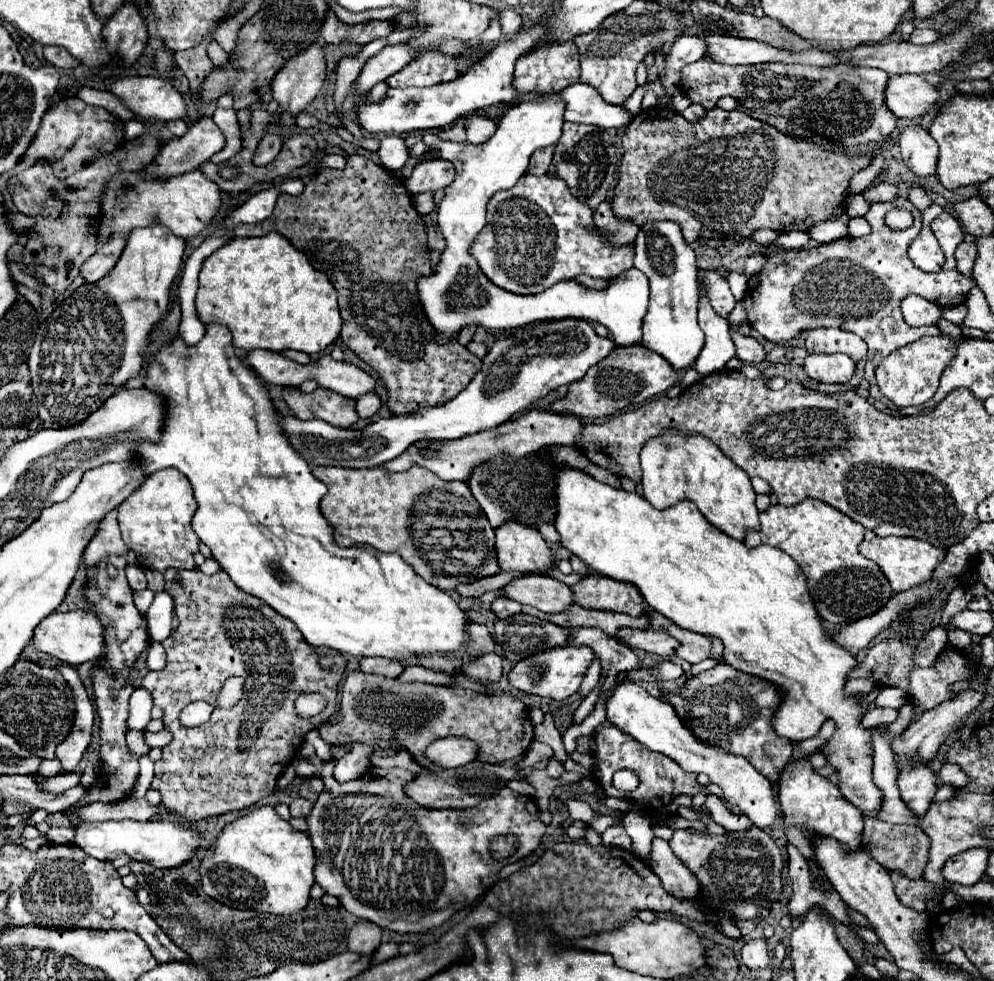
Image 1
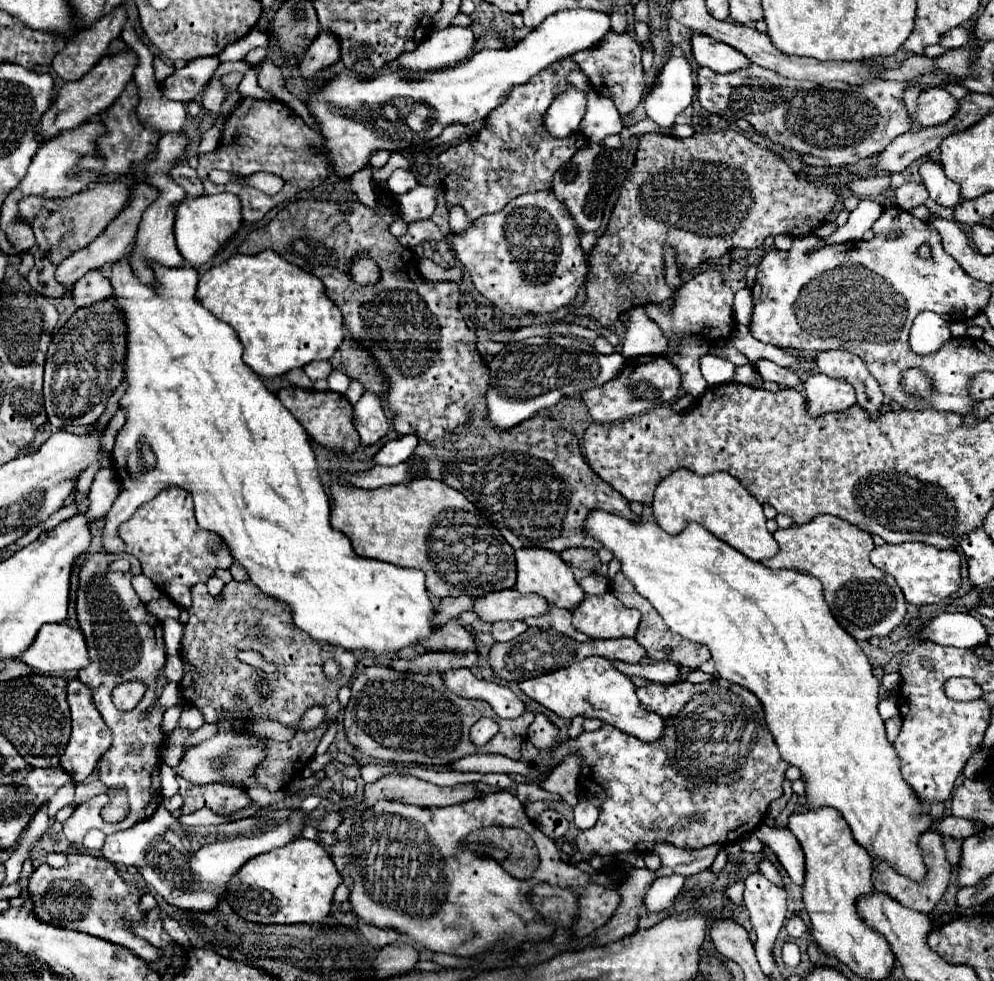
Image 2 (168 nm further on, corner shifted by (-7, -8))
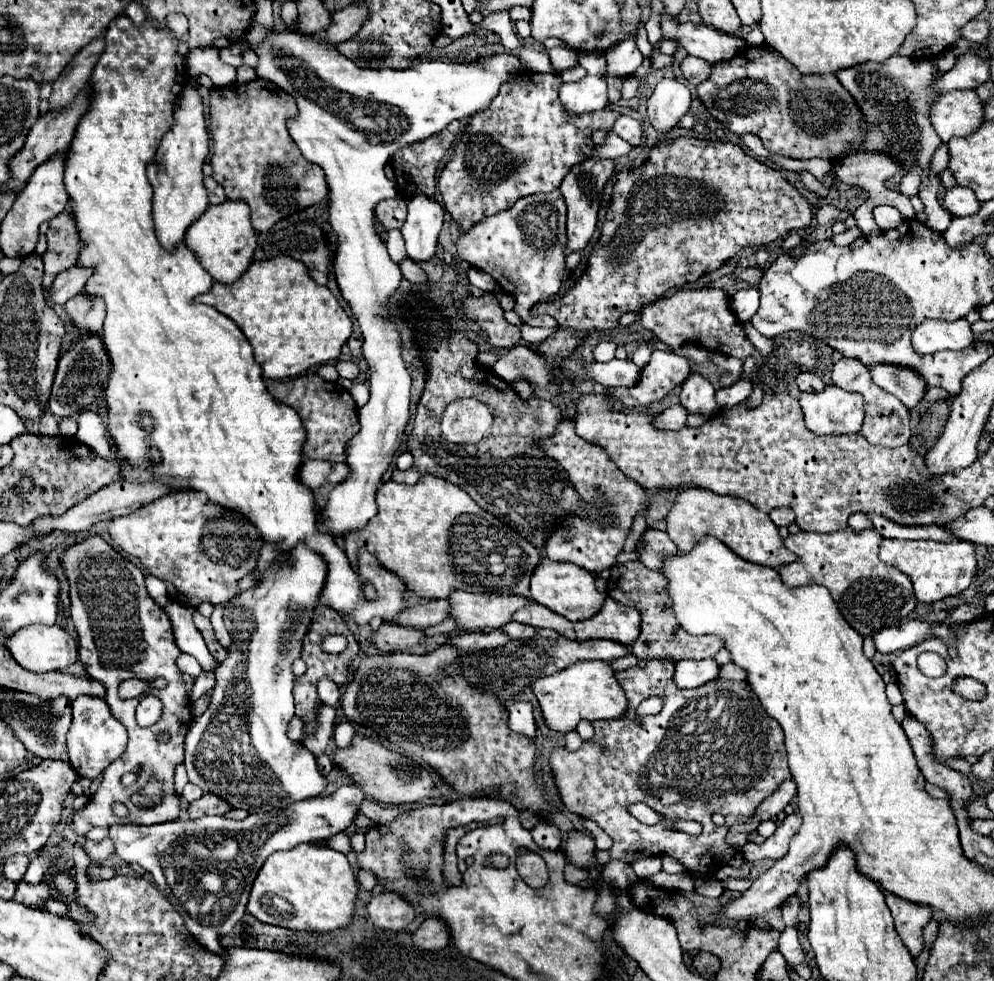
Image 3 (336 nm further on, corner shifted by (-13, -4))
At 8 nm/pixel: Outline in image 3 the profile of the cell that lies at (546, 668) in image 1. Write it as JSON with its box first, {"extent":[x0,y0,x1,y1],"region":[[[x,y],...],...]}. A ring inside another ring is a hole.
{"extent":[532,660,626,734],"region":[[[602,660],[574,662],[574,666],[566,670],[538,678],[532,684],[532,692],[538,698],[546,726],[558,734],[576,730],[580,720],[594,722],[602,718],[618,718],[626,712],[626,694],[614,678],[614,670],[610,668],[610,664]]]}

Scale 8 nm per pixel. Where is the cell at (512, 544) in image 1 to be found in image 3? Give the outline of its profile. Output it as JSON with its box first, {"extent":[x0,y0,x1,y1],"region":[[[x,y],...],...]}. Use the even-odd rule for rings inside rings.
{"extent":[530,558,606,622],"region":[[[542,558],[540,566],[536,568],[534,576],[532,576],[532,582],[530,582],[530,598],[546,608],[550,608],[552,612],[568,618],[570,622],[578,622],[578,620],[588,620],[592,618],[594,614],[600,612],[604,600],[606,600],[606,594],[598,592],[596,590],[596,578],[574,566],[574,564],[568,564],[568,562],[552,562],[548,558]]]}

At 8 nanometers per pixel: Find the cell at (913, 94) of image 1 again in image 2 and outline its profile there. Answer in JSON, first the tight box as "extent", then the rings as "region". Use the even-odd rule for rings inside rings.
{"extent":[916,88,958,126],"region":[[[924,88],[916,104],[916,122],[920,126],[936,126],[952,118],[958,102],[944,88]]]}

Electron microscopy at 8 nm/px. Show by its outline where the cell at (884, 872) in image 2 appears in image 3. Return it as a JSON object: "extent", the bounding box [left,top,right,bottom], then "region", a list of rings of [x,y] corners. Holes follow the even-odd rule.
{"extent":[884,890,930,958],"region":[[[884,890],[884,896],[886,896],[888,908],[892,912],[892,918],[894,918],[896,932],[898,932],[900,940],[904,942],[904,946],[908,948],[912,958],[918,958],[920,952],[924,950],[922,930],[930,920],[930,910],[926,906],[906,902],[906,900],[894,896],[886,890]]]}

